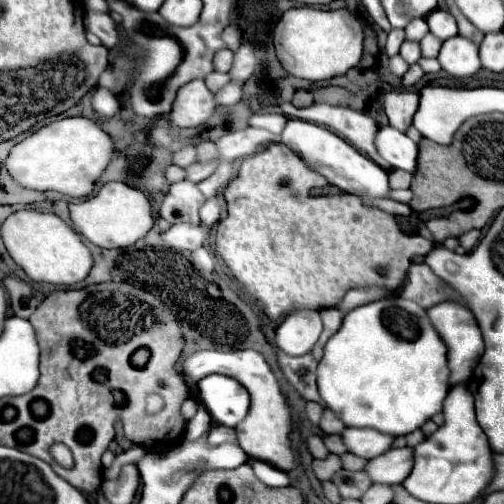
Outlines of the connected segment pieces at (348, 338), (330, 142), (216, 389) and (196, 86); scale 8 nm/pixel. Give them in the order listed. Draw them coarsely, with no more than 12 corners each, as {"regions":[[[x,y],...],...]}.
{"regions":[[[401,297],[349,311],[317,367],[347,427],[443,409],[447,347]],[[289,119],[281,143],[345,193],[387,197],[387,171],[327,127]],[[207,375],[199,395],[213,419],[237,425],[251,407],[233,377]],[[203,79],[179,89],[169,121],[199,127],[215,113]]]}

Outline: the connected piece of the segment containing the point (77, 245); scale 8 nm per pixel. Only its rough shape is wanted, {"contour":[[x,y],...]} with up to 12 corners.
{"contour":[[55,213],[5,219],[9,255],[31,281],[75,285],[91,251]]}

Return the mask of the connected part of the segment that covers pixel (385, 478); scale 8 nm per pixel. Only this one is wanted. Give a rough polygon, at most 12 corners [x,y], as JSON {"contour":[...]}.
{"contour":[[413,447],[389,449],[365,471],[373,483],[397,485],[413,469]]}

